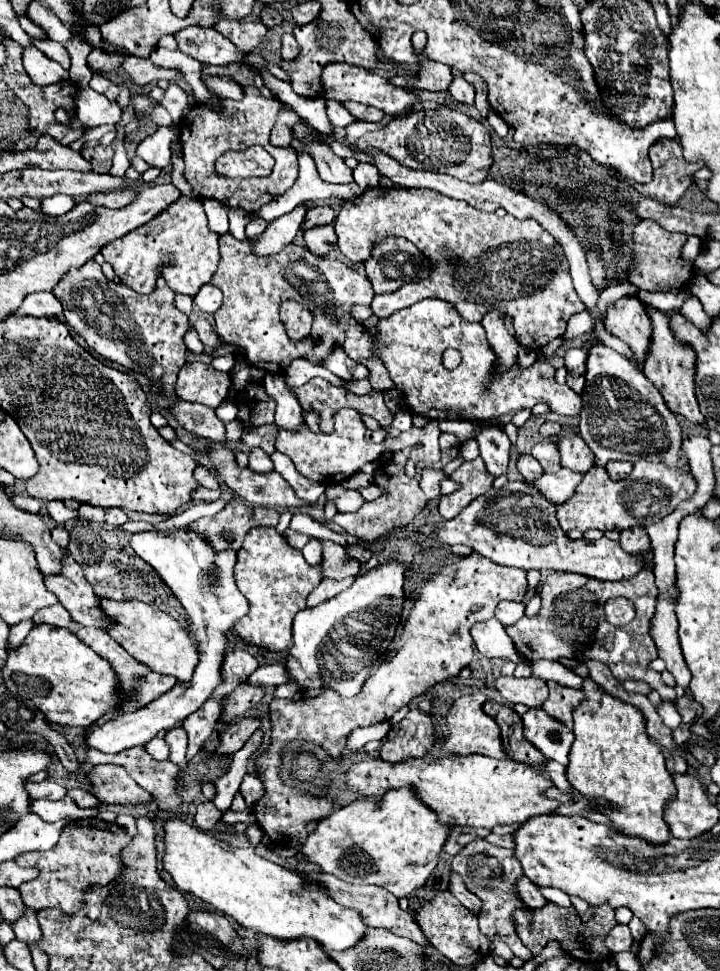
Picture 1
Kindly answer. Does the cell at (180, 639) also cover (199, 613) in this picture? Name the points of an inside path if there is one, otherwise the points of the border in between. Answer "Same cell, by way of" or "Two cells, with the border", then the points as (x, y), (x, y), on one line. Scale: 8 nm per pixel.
Two cells, with the border (177, 683), (190, 682), (199, 664), (198, 643), (187, 627)

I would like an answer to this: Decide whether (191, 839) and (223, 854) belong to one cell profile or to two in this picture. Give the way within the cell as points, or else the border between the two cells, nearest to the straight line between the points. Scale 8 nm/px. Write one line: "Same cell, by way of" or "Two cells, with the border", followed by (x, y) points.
Same cell, by way of (189, 840), (199, 856)

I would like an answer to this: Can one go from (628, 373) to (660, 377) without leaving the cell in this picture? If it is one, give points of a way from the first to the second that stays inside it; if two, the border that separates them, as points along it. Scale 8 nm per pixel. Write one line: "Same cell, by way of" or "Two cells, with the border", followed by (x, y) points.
Two cells, with the border (641, 369), (644, 376), (662, 394), (668, 410), (675, 414)

